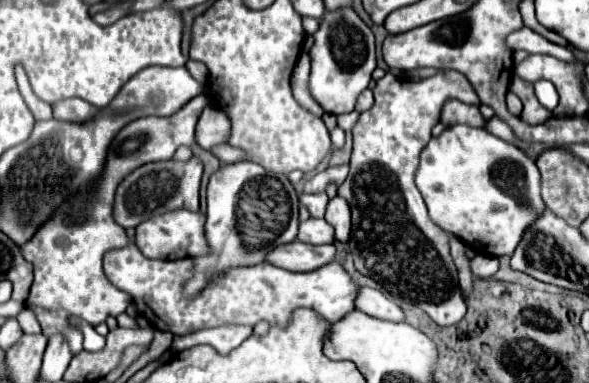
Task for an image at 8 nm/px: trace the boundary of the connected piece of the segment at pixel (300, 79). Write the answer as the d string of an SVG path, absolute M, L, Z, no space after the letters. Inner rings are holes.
M303 52L301 56L299 56L296 65L291 74L291 88L294 98L299 98L299 102L301 104L305 104L305 108L307 110L311 110L311 112L315 112L317 116L321 116L323 114L323 110L319 108L319 104L311 98L311 94L309 94L308 89L308 80L310 75L310 57L307 52Z

